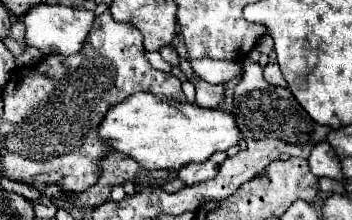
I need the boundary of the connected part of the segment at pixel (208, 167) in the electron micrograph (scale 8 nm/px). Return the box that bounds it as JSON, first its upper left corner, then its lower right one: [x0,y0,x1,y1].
[178,152,228,186]

